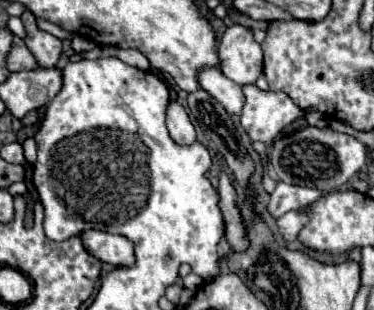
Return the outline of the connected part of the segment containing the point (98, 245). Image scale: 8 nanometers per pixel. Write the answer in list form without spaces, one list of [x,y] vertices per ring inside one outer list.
[[[83,230],[81,244],[91,256],[99,258],[101,262],[109,262],[113,266],[133,264],[133,242],[117,234],[109,234],[101,230]]]

